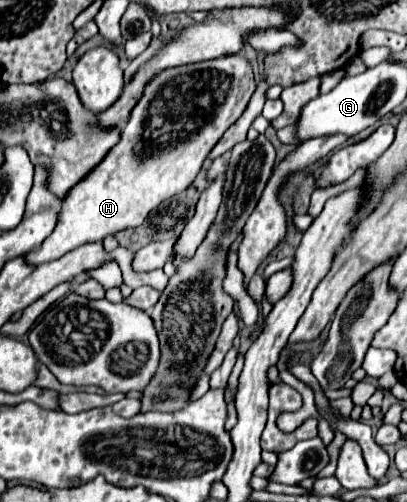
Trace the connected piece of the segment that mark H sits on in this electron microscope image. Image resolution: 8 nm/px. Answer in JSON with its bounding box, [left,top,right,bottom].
[24,55,256,263]

